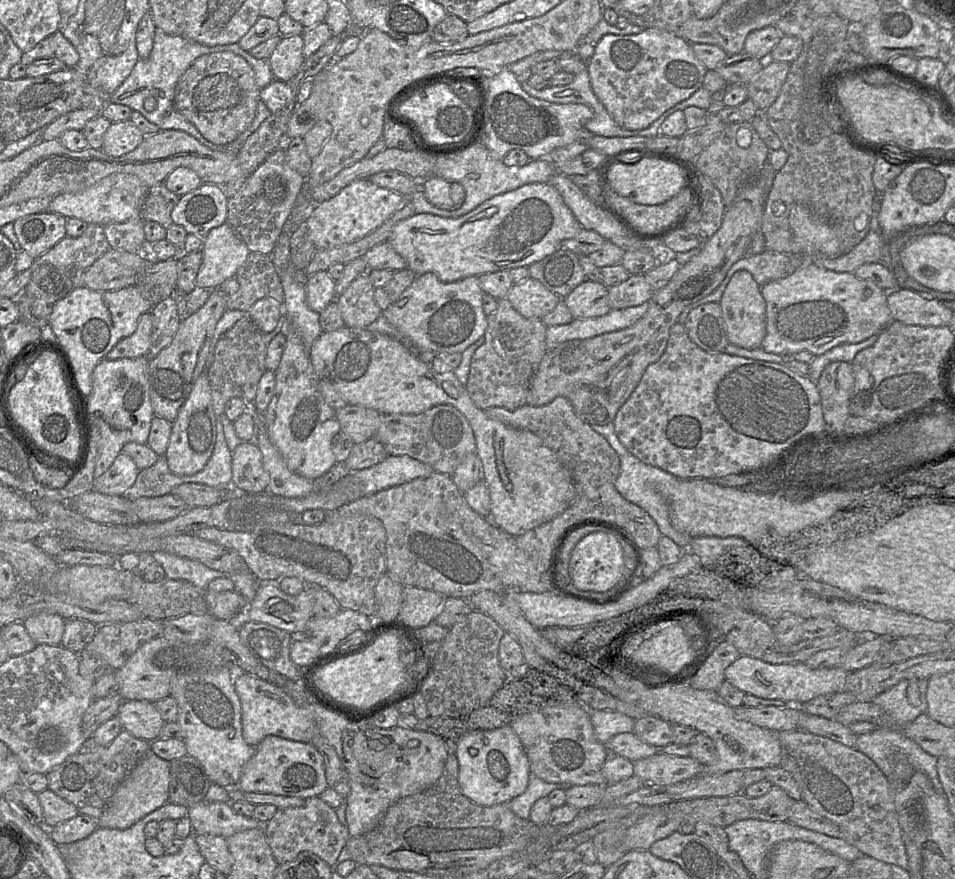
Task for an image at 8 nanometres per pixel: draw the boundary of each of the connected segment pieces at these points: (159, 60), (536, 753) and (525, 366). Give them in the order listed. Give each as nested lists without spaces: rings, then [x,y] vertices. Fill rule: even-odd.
[[[156,27],[154,33],[153,47],[147,58],[140,58],[128,77],[110,94],[109,101],[130,107],[140,112],[148,121],[156,124],[161,130],[180,130],[193,136],[201,144],[213,151],[220,152],[236,152],[238,153],[246,140],[259,128],[259,126],[272,114],[263,101],[259,101],[257,105],[254,120],[250,126],[241,133],[234,141],[216,145],[208,141],[198,131],[198,129],[190,123],[183,115],[178,113],[174,107],[175,87],[180,77],[190,67],[190,65],[200,56],[215,52],[233,52],[243,57],[255,72],[256,84],[260,89],[269,85],[274,76],[270,69],[268,60],[257,59],[249,51],[243,50],[238,43],[206,46],[193,40],[186,40],[180,36],[171,36],[166,34],[160,28]],[[148,97],[153,97],[156,101],[155,108],[151,111],[145,108],[144,102]]]
[[[531,695],[526,708],[514,715],[510,726],[519,737],[529,760],[530,773],[547,783],[581,786],[588,784],[606,786],[602,768],[610,756],[606,745],[600,743],[594,734],[590,719],[590,711],[583,705],[553,706],[547,699]]]
[[[507,298],[498,300],[495,312],[487,316],[484,343],[474,352],[466,390],[482,410],[503,407],[515,410],[527,404],[531,379],[546,350],[546,328],[541,319],[523,317]]]

